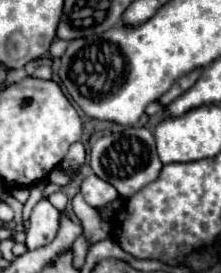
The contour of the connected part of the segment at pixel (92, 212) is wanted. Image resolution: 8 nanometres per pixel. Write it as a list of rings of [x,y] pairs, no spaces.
[[[76,195],[76,197],[72,199],[72,209],[74,209],[76,217],[78,217],[80,223],[82,223],[82,227],[84,227],[84,239],[86,239],[90,245],[94,245],[94,243],[104,241],[104,239],[110,237],[110,231],[112,231],[110,223],[106,223],[106,221],[100,217],[100,213],[98,213],[94,207],[90,207],[90,205],[82,199],[82,195]]]

